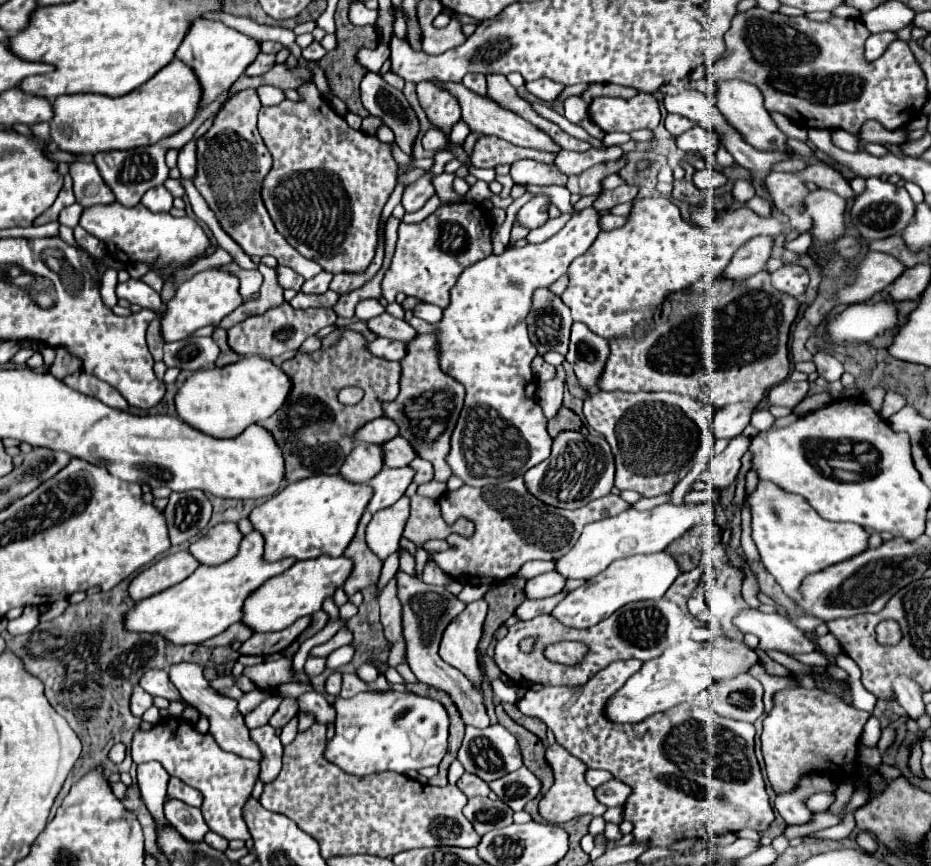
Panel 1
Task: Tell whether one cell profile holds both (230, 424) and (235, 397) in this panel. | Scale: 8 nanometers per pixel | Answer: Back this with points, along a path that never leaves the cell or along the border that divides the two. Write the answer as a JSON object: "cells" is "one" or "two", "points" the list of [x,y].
{"cells":"one","points":[[236,413]]}

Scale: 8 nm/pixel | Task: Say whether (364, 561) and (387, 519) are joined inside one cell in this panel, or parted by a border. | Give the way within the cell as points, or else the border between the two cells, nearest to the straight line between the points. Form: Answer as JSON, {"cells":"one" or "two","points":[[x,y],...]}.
{"cells":"two","points":[[372,514],[372,519],[366,528],[367,545],[384,562]]}

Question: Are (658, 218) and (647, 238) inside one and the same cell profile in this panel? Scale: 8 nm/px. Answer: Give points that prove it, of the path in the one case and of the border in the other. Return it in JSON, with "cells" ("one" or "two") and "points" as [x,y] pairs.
{"cells":"one","points":[[650,225]]}

